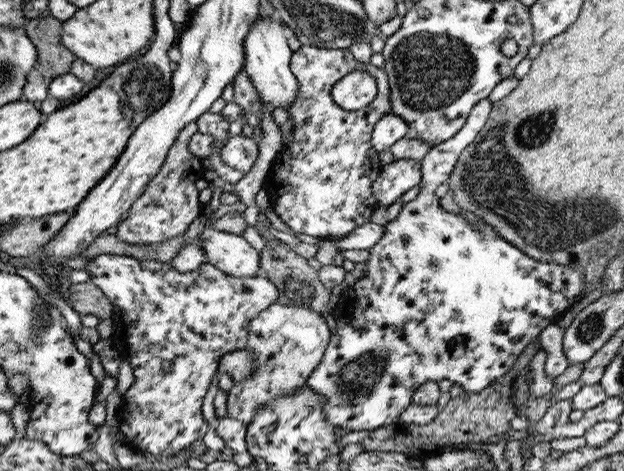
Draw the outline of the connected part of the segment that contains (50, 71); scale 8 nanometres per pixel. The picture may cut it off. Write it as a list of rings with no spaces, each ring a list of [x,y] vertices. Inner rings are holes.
[[[51,16],[32,19],[25,24],[29,39],[37,47],[38,57],[34,68],[48,81],[69,73],[72,62],[77,58],[63,44],[63,29],[63,22]]]

